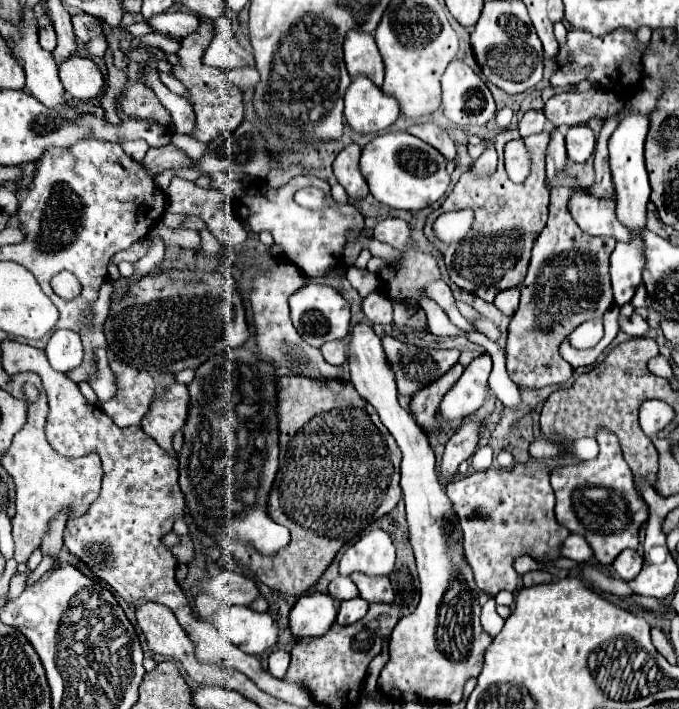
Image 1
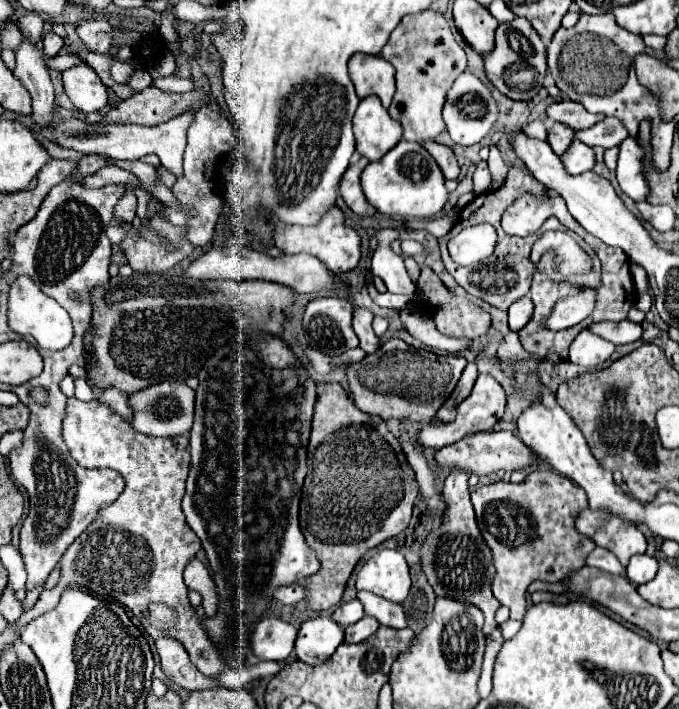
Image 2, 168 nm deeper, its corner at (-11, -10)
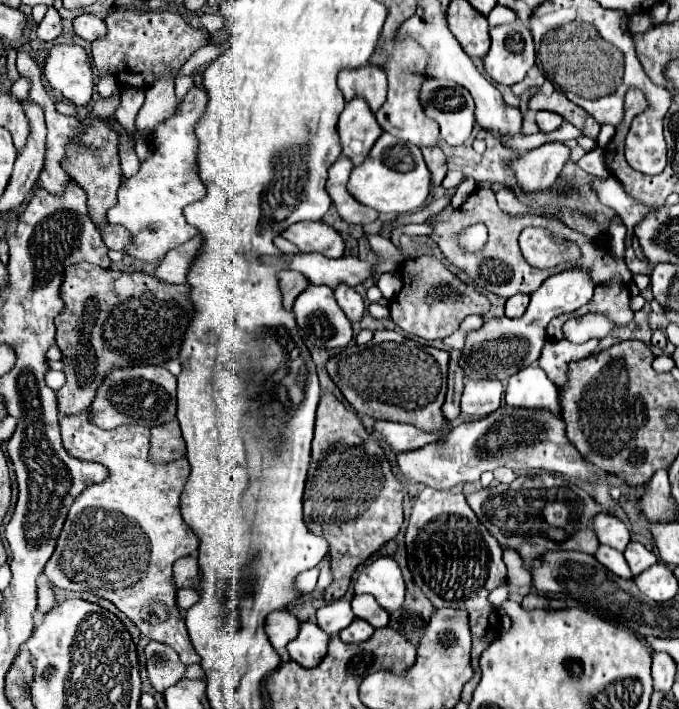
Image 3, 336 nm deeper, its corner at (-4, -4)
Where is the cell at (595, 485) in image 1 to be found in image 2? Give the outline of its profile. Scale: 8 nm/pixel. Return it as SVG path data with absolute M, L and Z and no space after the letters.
M582 509L578 515L576 515L576 531L590 537L596 545L612 551L618 561L626 567L630 557L632 555L638 555L638 553L646 553L646 537L644 533L638 529L638 523L630 523L618 515L614 515L612 511L606 511L606 509Z

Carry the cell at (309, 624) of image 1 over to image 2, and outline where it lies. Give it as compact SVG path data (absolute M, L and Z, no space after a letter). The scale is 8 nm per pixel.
M318 615L300 625L294 651L300 661L308 665L320 665L342 641L344 629L330 615Z

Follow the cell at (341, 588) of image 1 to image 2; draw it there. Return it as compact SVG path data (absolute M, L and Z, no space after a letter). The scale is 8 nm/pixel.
M352 599L352 601L336 607L336 611L332 615L332 619L336 623L342 623L342 627L348 627L348 625L360 621L362 617L364 617L364 607L362 607L362 603L358 599Z

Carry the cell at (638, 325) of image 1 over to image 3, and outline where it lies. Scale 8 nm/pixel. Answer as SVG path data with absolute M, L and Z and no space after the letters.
M597 313L583 315L583 317L571 317L563 325L563 337L571 343L585 343L589 339L603 339L607 337L615 325L609 325L605 317L599 317Z

